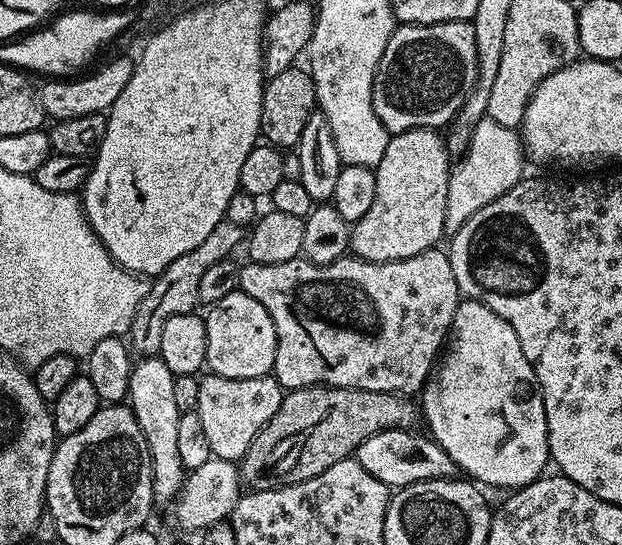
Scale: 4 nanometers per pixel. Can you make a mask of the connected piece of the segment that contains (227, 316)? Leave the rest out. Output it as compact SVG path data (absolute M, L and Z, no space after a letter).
M242 290L231 291L222 301L211 304L204 315L206 325L206 367L211 374L245 379L272 371L276 360L274 321L254 297Z

